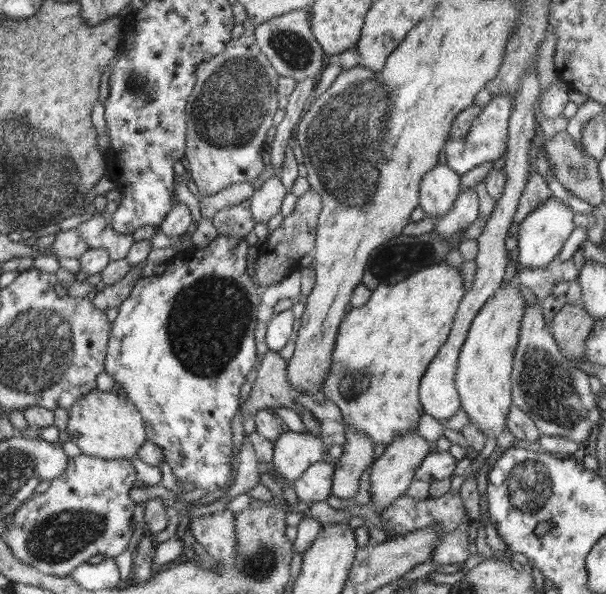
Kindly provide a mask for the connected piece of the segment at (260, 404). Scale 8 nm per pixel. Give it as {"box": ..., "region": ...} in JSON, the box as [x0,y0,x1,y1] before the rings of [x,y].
{"box":[241,350,300,419],"region":[[[274,350],[263,356],[257,376],[252,376],[252,391],[241,406],[244,419],[258,410],[283,407],[300,411],[295,403],[296,392],[288,380],[288,363]]]}

